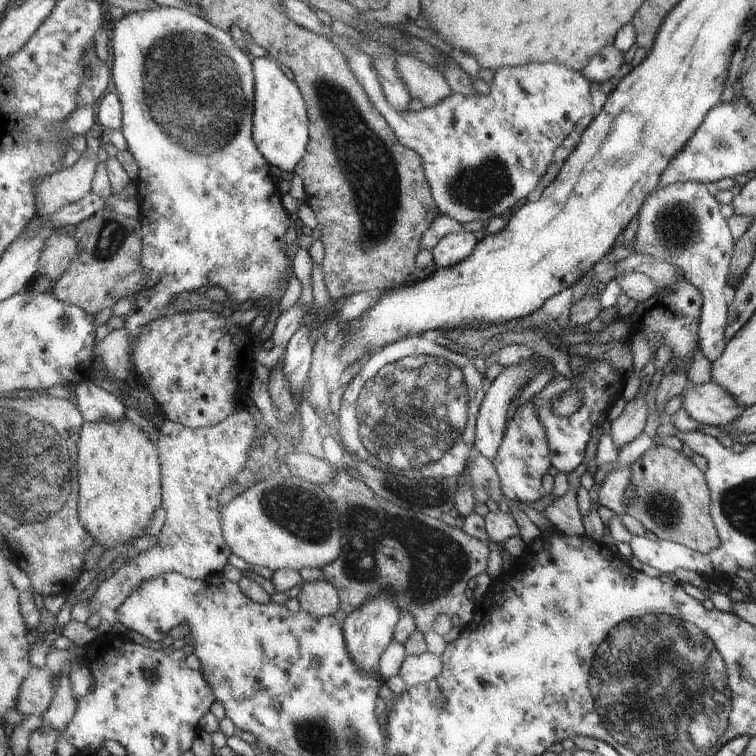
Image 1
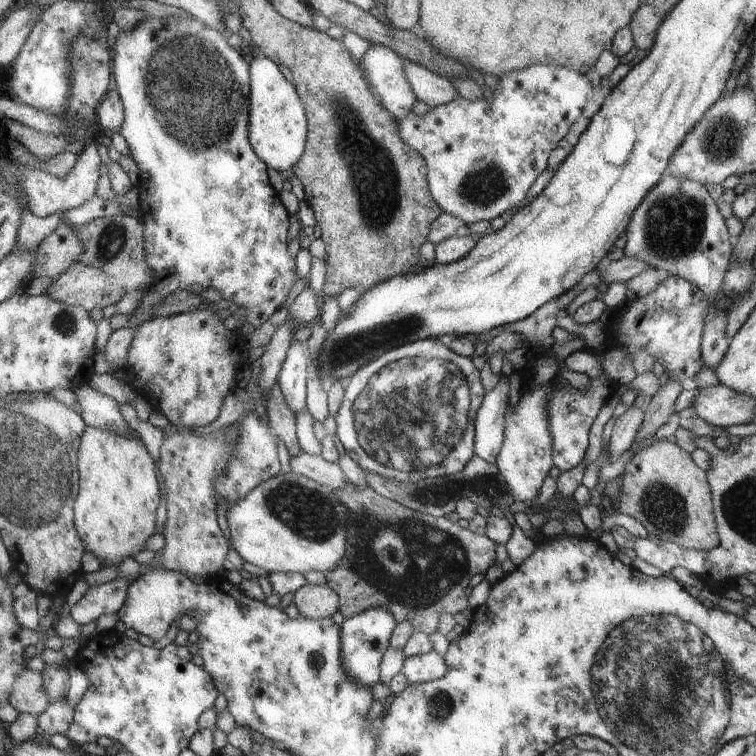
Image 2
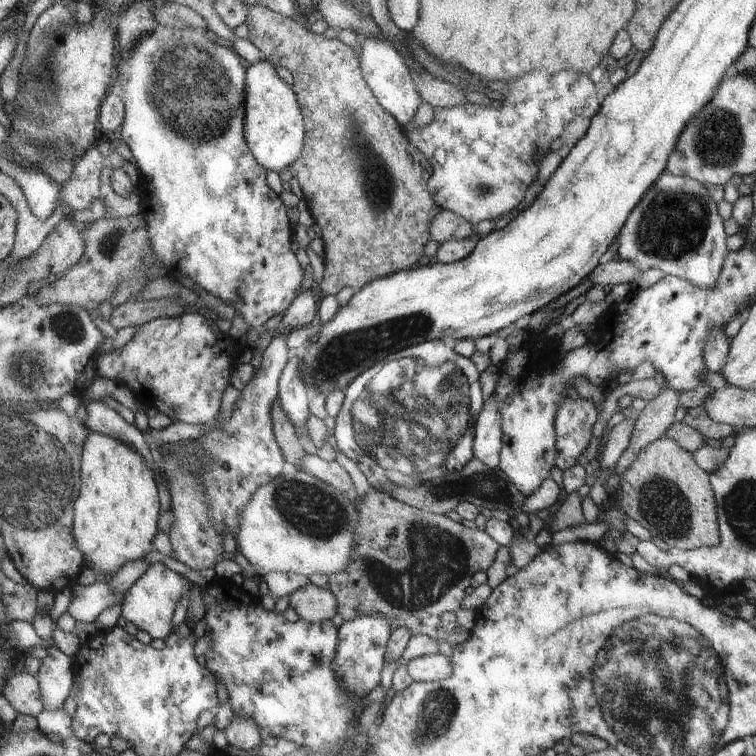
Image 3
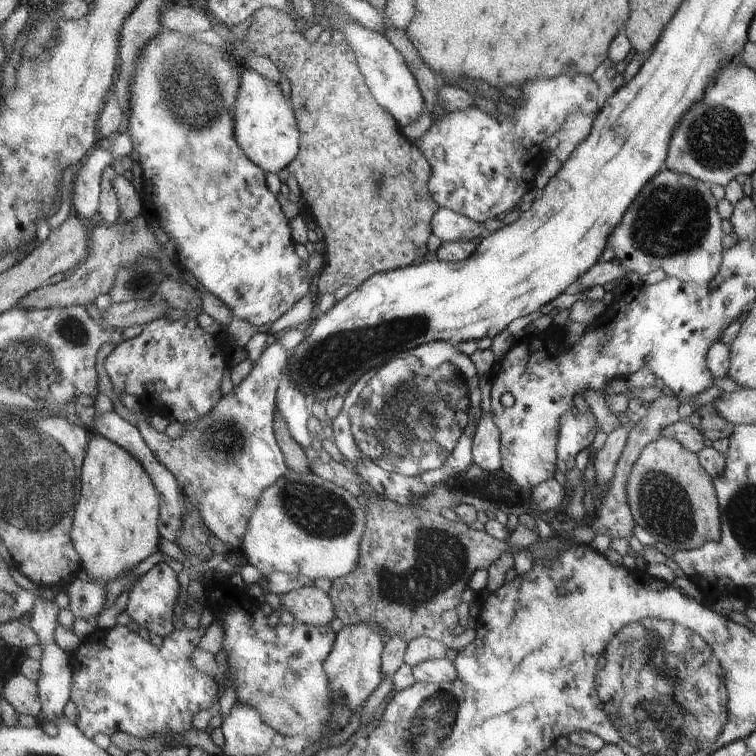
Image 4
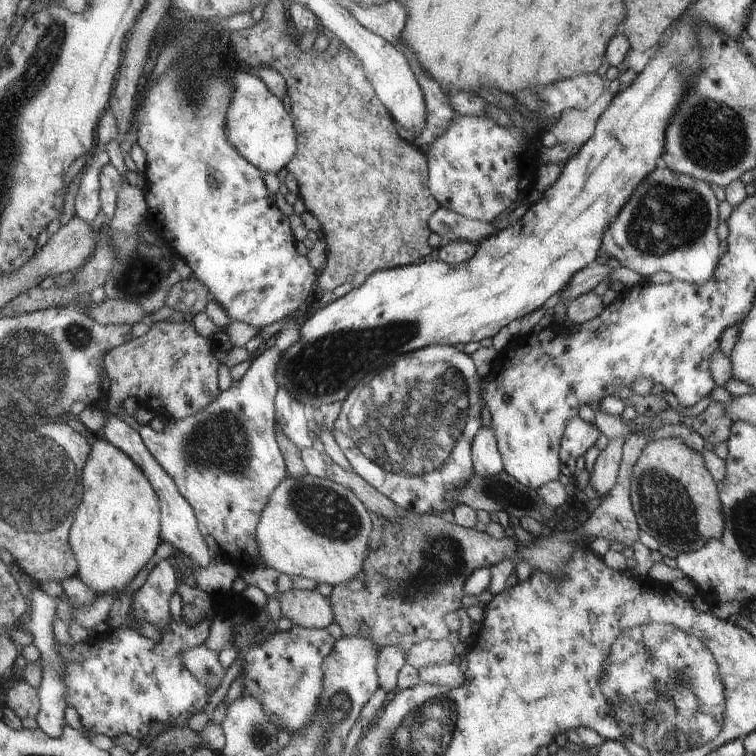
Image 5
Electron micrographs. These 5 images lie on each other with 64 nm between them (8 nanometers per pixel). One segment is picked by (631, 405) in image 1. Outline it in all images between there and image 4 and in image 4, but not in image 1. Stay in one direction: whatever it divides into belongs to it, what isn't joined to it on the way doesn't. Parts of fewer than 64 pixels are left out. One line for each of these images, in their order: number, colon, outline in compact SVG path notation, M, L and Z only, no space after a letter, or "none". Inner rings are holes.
2: M631 404L613 424L611 428L611 438L609 438L609 452L611 452L611 462L615 462L625 450L629 450L635 444L635 438L639 434L639 428L645 418L645 406L639 408Z
3: M627 416L619 424L615 424L609 434L605 434L605 438L603 438L605 448L601 454L601 466L609 468L609 466L617 464L617 460L623 456L625 448L629 448L629 444L631 444L635 422L637 422L635 418Z
4: M617 426L611 434L607 434L607 440L603 444L603 448L593 456L593 466L595 466L595 478L597 482L603 486L607 482L613 480L615 468L617 468L617 460L621 458L621 452L625 450L625 444L629 440L629 428L625 426Z

